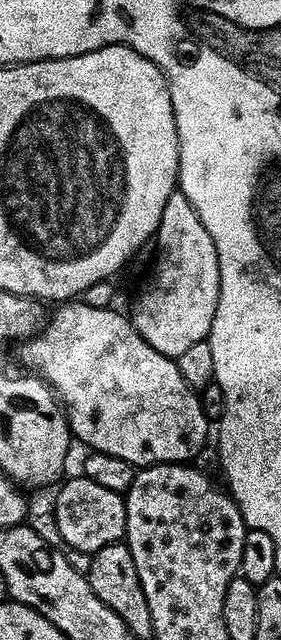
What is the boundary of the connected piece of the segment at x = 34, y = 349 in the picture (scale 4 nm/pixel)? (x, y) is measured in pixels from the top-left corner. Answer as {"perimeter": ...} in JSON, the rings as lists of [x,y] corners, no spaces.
{"perimeter":[[[68,301],[57,307],[60,308],[51,312],[48,322],[44,324],[44,328],[38,334],[33,335],[31,339],[23,340],[19,344],[20,356],[18,356],[18,359],[27,370],[39,375],[56,392],[56,397],[60,400],[65,415],[68,416],[68,425],[73,436],[79,442],[81,439],[88,446],[88,449],[110,453],[110,457],[122,457],[122,461],[131,463],[133,468],[136,469],[150,467],[153,463],[188,463],[195,460],[192,458],[208,443],[210,421],[202,409],[199,394],[193,391],[190,385],[186,385],[176,360],[167,359],[162,353],[158,353],[158,349],[146,345],[144,338],[136,332],[136,326],[132,324],[131,318],[127,314],[119,315],[116,309],[112,307],[94,308],[81,301]]]}

